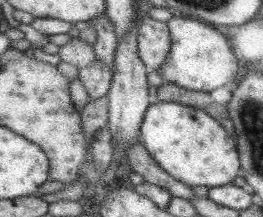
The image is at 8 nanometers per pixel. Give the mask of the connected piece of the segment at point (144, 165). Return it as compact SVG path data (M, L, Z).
M136 142L131 148L127 149L129 155L128 163L131 169L148 180L150 183L159 185L172 192L173 196L183 197L191 200L195 195L192 186L176 179L170 175L156 161L156 158L148 151L144 142Z

